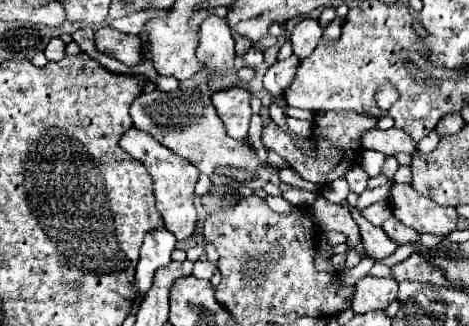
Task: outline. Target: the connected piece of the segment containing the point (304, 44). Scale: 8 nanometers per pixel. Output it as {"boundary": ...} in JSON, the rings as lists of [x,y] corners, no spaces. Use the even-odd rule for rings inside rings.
{"boundary":[[[315,18],[299,20],[297,26],[293,28],[293,34],[291,34],[293,56],[297,56],[299,60],[307,58],[315,50],[321,34],[323,34],[323,28],[319,26],[319,22]]]}

